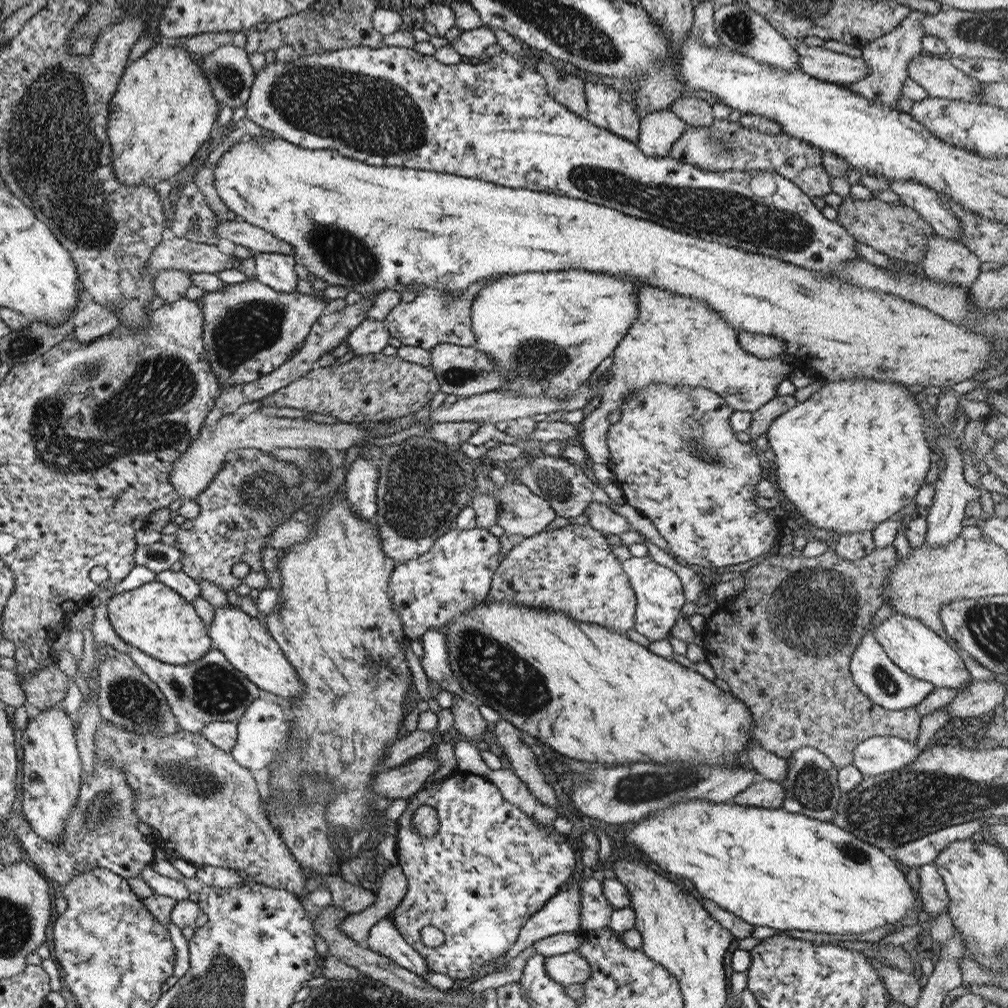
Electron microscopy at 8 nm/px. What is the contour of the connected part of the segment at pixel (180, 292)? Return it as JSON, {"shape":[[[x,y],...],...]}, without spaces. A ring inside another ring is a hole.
{"shape":[[[168,268],[156,272],[154,281],[154,291],[156,298],[160,296],[166,304],[173,304],[184,297],[188,288],[192,285],[191,274],[188,271]]]}

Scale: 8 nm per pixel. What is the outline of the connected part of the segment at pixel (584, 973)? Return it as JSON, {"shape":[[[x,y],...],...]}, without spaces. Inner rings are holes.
{"shape":[[[572,951],[547,957],[546,973],[564,986],[572,983],[583,984],[592,976],[592,967],[584,955]]]}

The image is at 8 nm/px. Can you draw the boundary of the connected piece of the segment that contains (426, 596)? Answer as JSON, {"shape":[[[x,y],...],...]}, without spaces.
{"shape":[[[452,527],[442,536],[434,540],[431,549],[419,557],[399,562],[396,570],[390,576],[388,596],[394,601],[394,611],[400,615],[403,622],[404,633],[414,640],[420,638],[424,631],[430,629],[444,630],[446,621],[460,613],[468,613],[470,607],[484,601],[492,586],[492,578],[502,560],[502,546],[500,539],[487,528],[474,527],[473,529],[461,529]]]}

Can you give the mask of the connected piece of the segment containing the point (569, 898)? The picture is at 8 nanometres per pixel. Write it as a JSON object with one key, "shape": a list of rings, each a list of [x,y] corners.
{"shape":[[[578,881],[552,896],[528,919],[505,958],[514,958],[520,951],[542,938],[560,933],[576,933],[581,929],[580,908],[582,908],[582,891]]]}

